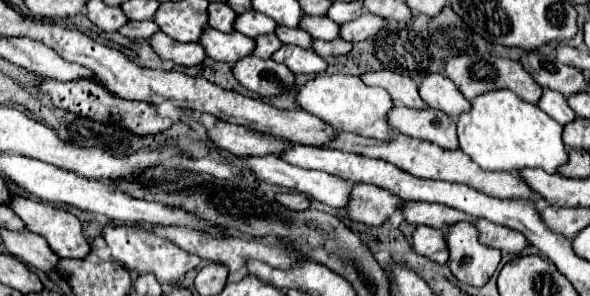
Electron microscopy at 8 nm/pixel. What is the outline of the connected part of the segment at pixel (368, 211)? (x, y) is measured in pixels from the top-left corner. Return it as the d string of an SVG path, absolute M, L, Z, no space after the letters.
M365 183L353 185L353 205L349 205L347 213L353 221L379 227L383 225L393 211L403 207L403 199L393 195L387 189L379 189Z

